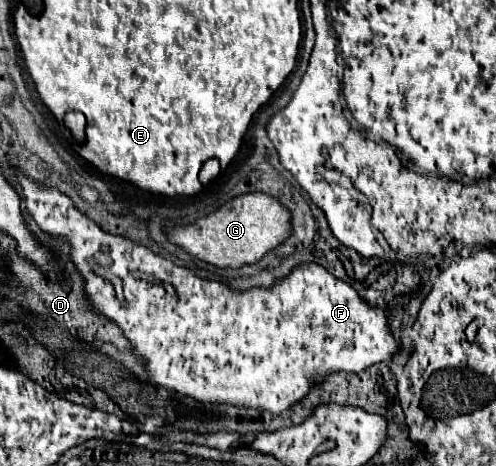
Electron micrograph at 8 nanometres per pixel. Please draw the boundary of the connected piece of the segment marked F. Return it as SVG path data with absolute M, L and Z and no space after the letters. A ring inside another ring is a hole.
M16 170L16 177L32 219L44 233L60 237L70 245L70 259L84 277L86 303L100 315L106 315L106 319L110 319L126 335L132 345L132 355L144 363L148 381L168 393L190 397L200 405L232 405L238 409L256 409L282 415L302 403L310 389L324 383L324 375L328 371L348 371L360 375L376 363L392 361L392 357L402 349L400 337L392 331L390 315L384 309L366 303L352 285L336 279L316 263L296 265L286 277L274 281L270 287L238 291L226 283L202 279L126 237L102 231L98 223L76 209L68 195L26 177L22 171ZM180 287L184 287L184 301L179 301Z

